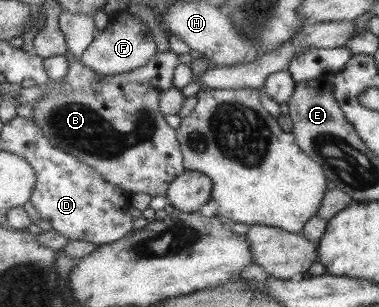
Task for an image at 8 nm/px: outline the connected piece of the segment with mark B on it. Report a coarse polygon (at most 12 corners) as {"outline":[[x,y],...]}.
{"outline":[[177,54],[50,79],[31,119],[128,194],[165,196],[185,170],[159,95]]}

